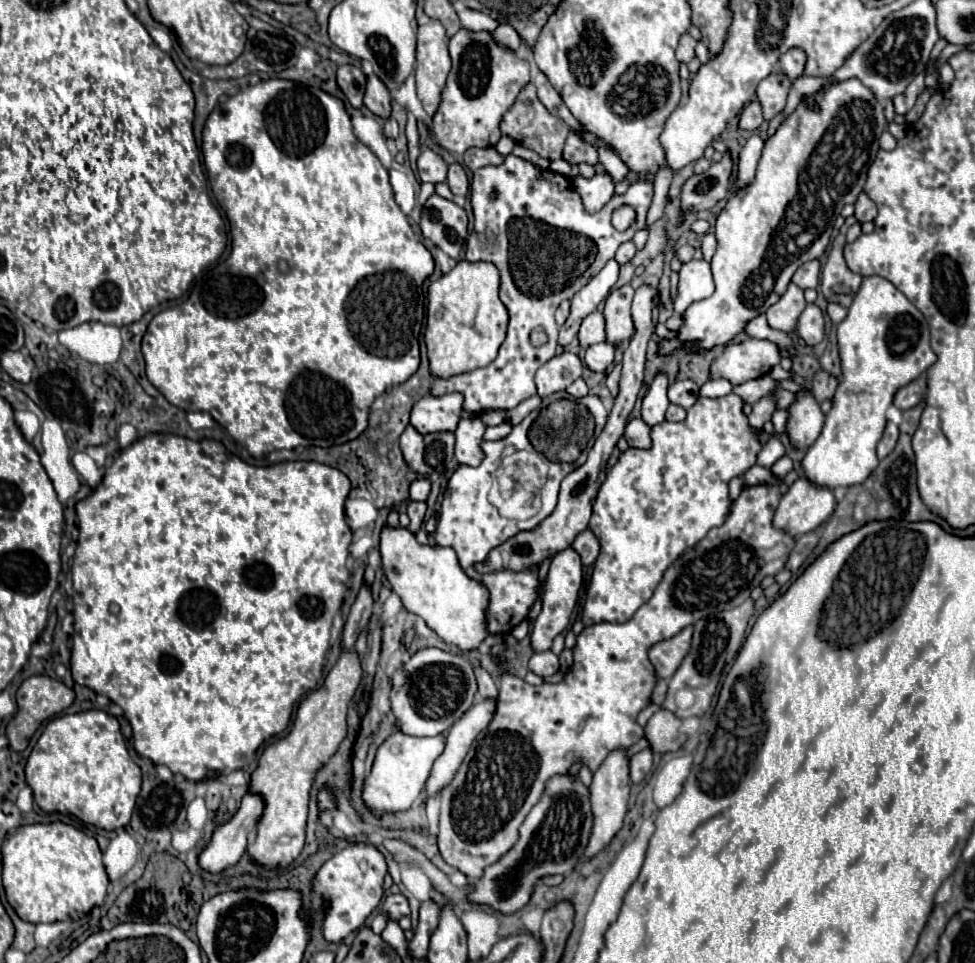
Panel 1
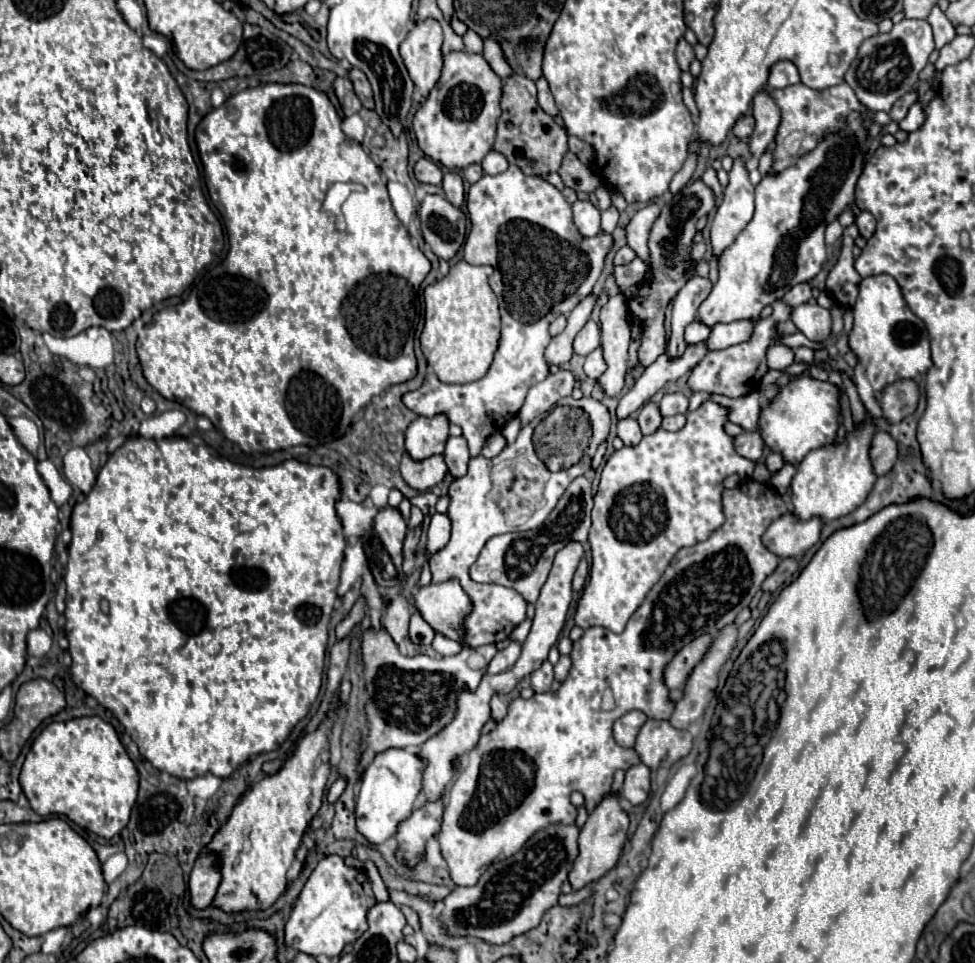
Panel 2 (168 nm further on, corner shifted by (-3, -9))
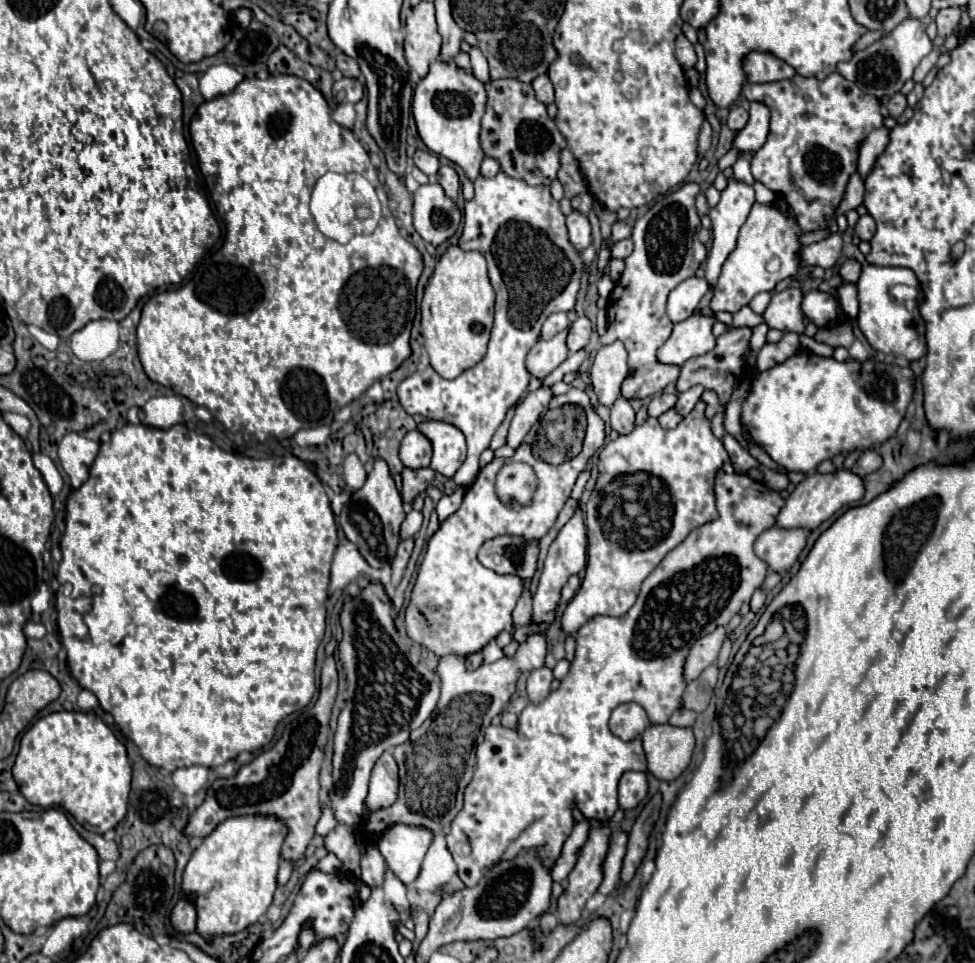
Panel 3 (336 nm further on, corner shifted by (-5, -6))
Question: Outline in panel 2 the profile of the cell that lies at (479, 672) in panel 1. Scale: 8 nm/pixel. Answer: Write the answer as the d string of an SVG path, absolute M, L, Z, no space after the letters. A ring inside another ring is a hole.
M494 695L494 697L492 697L490 707L492 707L492 719L494 719L494 721L500 721L500 719L506 715L506 711L508 711L508 709L506 709L508 705L506 705L506 701L504 701L500 695Z

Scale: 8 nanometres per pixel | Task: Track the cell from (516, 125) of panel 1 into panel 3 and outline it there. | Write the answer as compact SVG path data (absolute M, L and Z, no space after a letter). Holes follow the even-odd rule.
M494 80L488 88L488 106L482 118L480 148L486 158L496 158L500 170L510 178L520 178L528 184L550 184L560 168L560 150L566 140L558 132L546 106L536 100L530 84L518 80Z

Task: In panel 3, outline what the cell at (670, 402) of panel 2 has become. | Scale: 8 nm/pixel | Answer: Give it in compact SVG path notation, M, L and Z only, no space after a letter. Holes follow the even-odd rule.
M658 394L648 402L648 416L658 418L666 410L674 408L674 404L676 404L676 394Z

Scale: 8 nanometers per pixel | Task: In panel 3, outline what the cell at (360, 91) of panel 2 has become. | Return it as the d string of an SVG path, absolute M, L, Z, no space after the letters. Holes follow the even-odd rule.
M338 52L338 54L334 56L334 60L336 60L336 66L342 70L344 76L348 76L348 78L358 78L360 68L358 68L358 62L356 62L354 58L348 58L344 52Z

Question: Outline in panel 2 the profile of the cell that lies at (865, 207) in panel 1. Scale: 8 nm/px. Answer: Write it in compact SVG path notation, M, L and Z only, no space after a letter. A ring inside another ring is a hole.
M862 211L862 213L856 217L856 225L858 225L858 229L860 229L860 235L868 239L868 237L872 237L872 233L874 233L874 229L876 229L876 219L874 219L872 213Z

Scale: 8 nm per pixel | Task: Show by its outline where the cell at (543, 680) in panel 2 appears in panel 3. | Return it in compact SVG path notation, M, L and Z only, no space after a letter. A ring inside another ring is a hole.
M546 666L544 668L538 668L538 670L532 670L530 676L528 676L528 682L526 682L526 692L528 692L528 700L532 704L538 704L542 702L548 694L550 694L550 684L552 684L552 670L548 670Z

